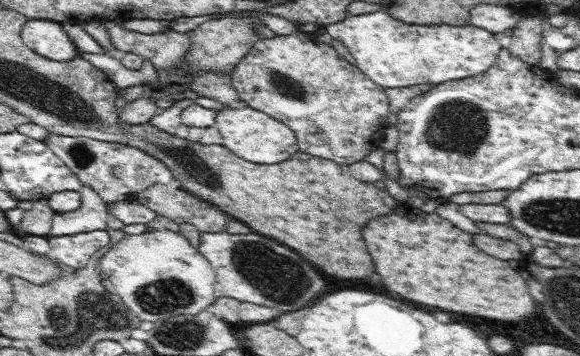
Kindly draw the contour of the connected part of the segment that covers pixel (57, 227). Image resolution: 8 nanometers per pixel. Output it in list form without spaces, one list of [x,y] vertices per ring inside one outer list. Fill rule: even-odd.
[[[82,186],[81,206],[73,212],[56,213],[53,216],[52,228],[48,236],[57,233],[76,235],[93,231],[107,231],[106,202],[92,188]]]

